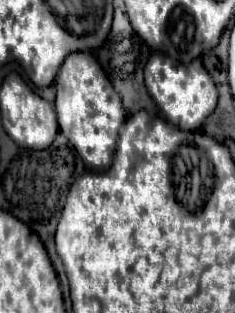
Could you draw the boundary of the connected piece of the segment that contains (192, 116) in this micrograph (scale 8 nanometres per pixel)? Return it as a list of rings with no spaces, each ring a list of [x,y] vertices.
[[[155,53],[145,65],[145,85],[157,107],[163,111],[163,117],[185,131],[197,131],[217,105],[217,87],[199,59],[189,65],[181,65],[177,61],[169,61],[169,57],[161,53]]]

